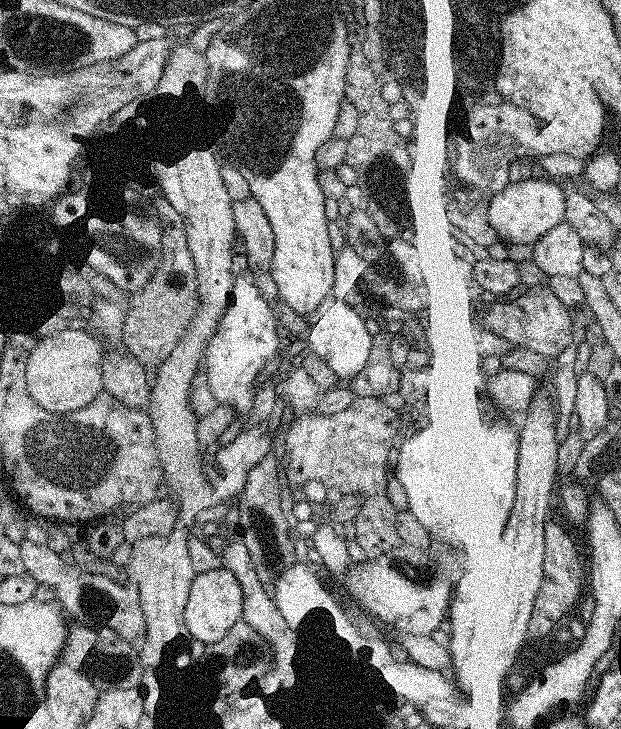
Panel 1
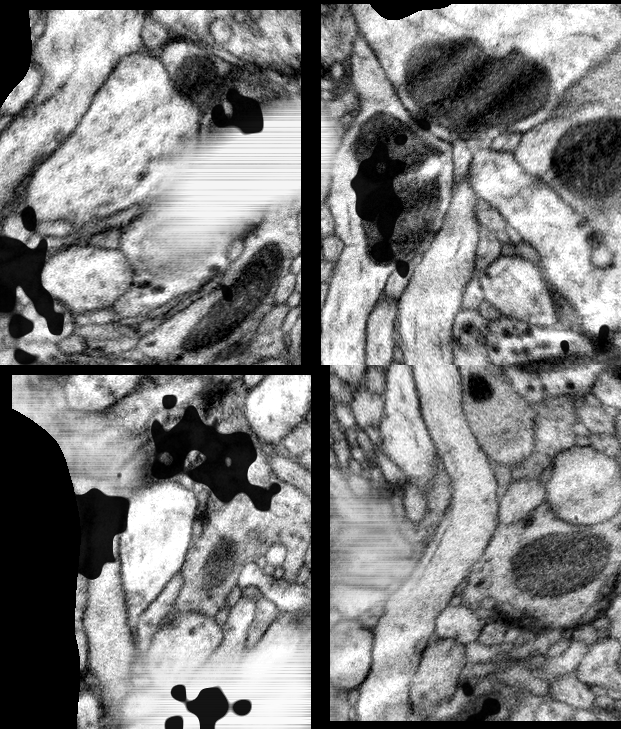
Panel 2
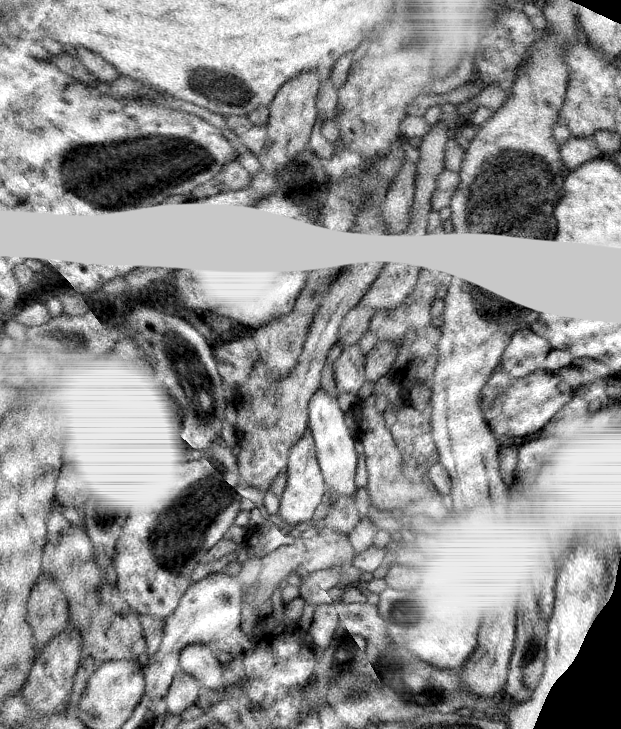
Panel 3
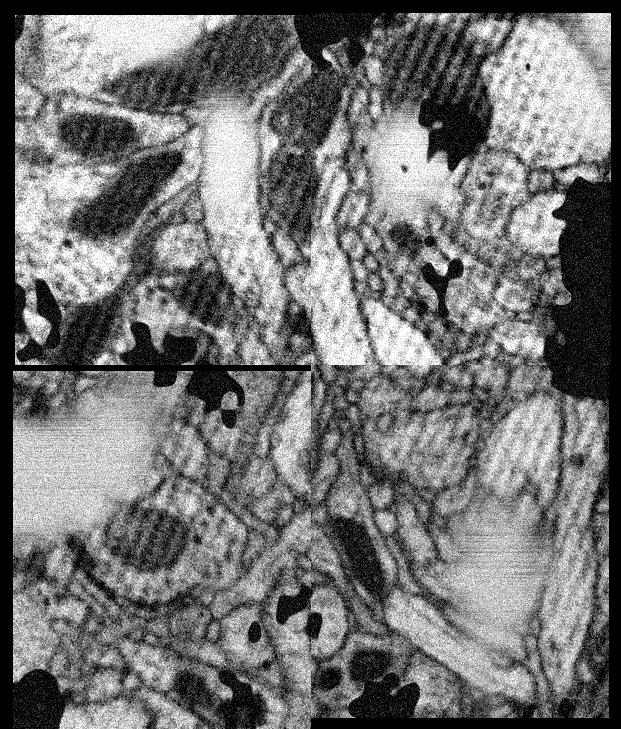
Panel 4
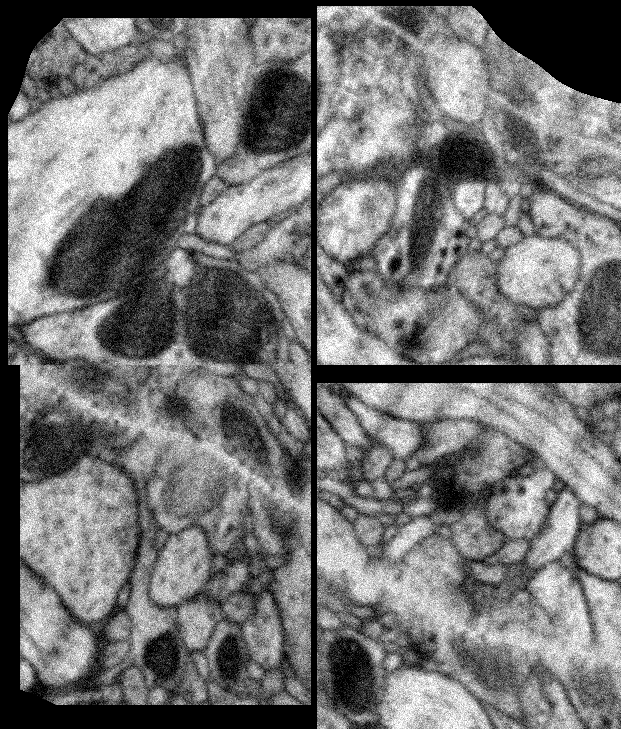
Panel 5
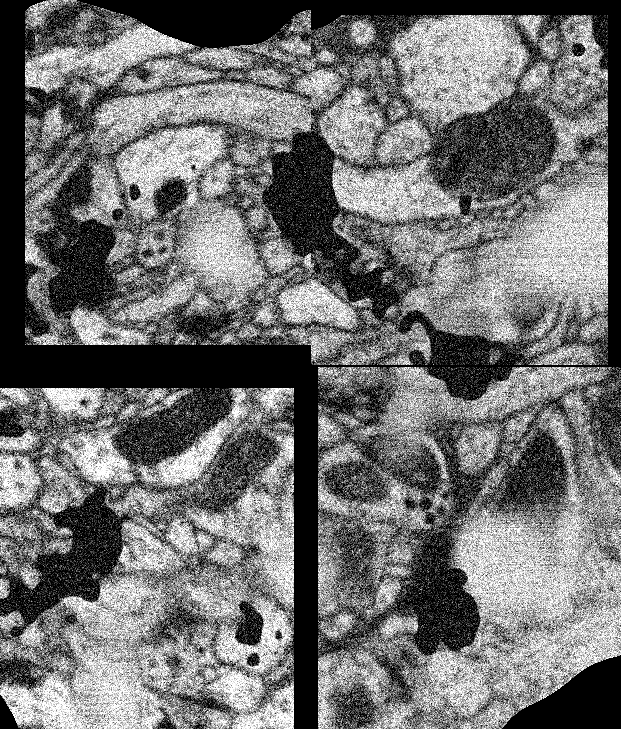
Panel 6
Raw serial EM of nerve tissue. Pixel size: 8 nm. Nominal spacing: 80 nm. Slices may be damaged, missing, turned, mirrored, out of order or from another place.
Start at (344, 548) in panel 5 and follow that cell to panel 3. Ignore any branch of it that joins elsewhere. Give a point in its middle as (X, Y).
(335, 454)

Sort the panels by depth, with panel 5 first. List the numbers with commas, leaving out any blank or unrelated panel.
5, 2, 1, 4, 6, 3

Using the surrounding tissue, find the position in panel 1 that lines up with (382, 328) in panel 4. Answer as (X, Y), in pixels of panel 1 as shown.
(344, 264)

